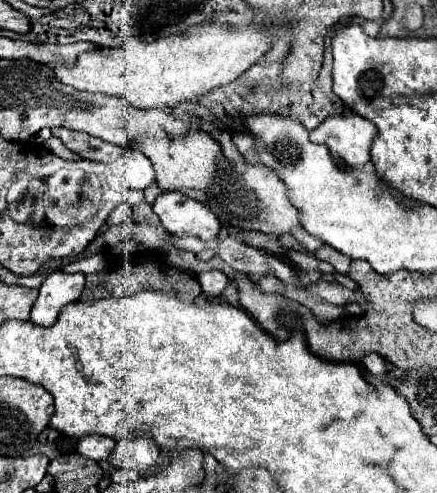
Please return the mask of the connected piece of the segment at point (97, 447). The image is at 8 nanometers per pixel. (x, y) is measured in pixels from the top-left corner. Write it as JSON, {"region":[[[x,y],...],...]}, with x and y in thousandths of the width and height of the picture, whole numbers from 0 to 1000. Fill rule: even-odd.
{"region":[[[197,882],[178,895],[178,919],[201,927],[201,931],[215,931],[215,935],[238,935],[247,931],[252,915],[261,907],[261,890],[252,886],[233,886],[233,882]]]}

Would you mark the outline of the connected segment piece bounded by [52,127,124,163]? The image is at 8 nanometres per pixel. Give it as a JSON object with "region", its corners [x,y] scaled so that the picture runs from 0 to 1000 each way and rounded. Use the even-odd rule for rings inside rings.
{"region":[[[124,258],[119,274],[142,282],[142,290],[160,306],[169,306],[169,310],[188,314],[192,323],[206,323],[206,327],[256,331],[256,327],[265,327],[284,310],[284,298],[270,298],[261,290],[243,290],[233,282],[220,282],[220,278],[183,270],[183,266],[160,266],[160,262],[146,262],[146,258]]]}

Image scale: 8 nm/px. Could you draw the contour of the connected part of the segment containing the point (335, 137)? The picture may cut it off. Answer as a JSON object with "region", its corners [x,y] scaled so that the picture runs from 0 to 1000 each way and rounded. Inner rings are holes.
{"region":[[[764,233],[709,266],[719,290],[741,290],[760,310],[783,318],[801,339],[828,339],[847,327],[847,298],[860,278],[860,258],[815,233]]]}

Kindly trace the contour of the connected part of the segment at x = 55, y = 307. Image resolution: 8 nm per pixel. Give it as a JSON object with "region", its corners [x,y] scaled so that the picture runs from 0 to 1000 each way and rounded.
{"region":[[[119,550],[92,578],[92,598],[73,623],[69,651],[96,663],[114,663],[137,627],[183,602],[192,586],[192,554]]]}

